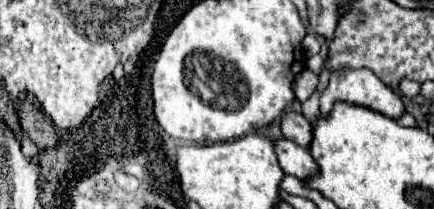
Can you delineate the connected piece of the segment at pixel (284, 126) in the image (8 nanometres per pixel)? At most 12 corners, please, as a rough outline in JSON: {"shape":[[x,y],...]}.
{"shape":[[287,111],[281,133],[301,147],[311,143],[311,123]]}

